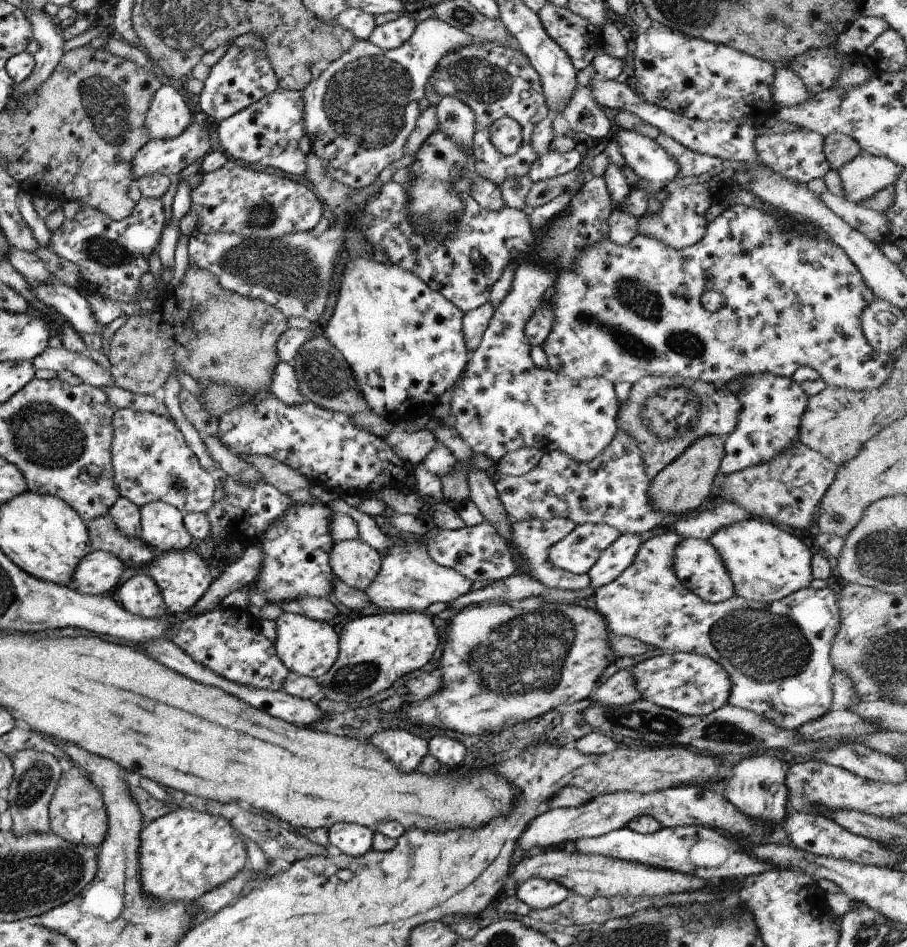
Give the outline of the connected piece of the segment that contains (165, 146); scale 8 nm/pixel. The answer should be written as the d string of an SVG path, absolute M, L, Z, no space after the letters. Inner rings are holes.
M202 117L194 120L194 122L180 135L173 139L157 139L149 140L135 154L131 160L131 176L134 182L139 178L154 173L166 175L169 178L174 178L180 171L183 171L189 164L200 160L210 152L210 136L208 129L203 123Z

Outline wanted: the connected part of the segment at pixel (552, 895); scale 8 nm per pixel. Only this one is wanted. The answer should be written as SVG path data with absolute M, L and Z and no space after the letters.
M531 878L516 885L515 895L524 903L526 909L548 909L562 902L569 890L556 881Z

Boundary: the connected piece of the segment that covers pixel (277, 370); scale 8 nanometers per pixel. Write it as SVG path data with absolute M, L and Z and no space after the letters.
M280 361L273 370L270 395L274 395L287 405L297 405L304 402L302 393L299 391L298 381L293 366Z

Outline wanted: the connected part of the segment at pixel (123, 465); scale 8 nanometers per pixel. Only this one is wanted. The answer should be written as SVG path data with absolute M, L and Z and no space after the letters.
M131 408L115 409L112 417L111 463L120 496L143 507L162 501L186 513L207 513L216 499L216 477L198 460L172 417Z

